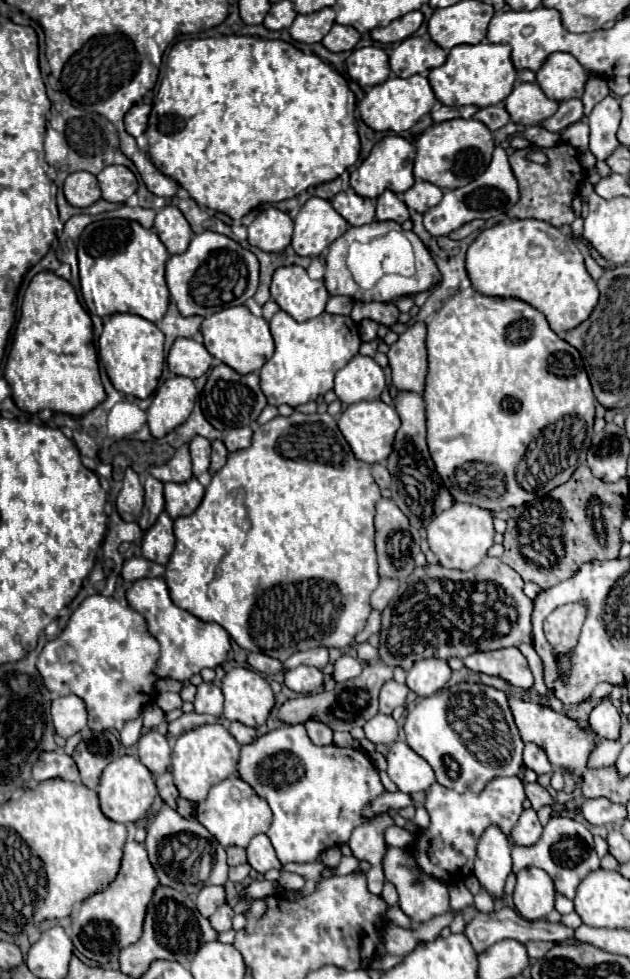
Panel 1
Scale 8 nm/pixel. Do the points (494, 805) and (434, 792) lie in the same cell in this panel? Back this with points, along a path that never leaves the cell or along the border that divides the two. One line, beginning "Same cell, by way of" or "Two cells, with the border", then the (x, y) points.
Same cell, by way of (467, 809)

